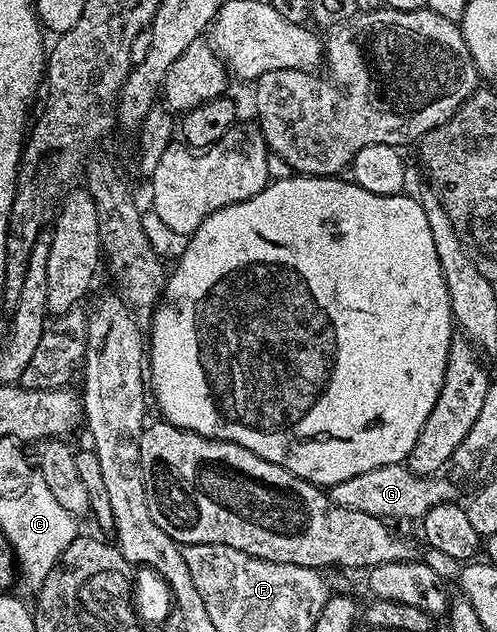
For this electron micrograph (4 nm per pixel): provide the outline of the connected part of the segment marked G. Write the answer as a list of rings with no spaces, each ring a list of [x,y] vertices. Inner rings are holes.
[[[395,463],[382,465],[378,469],[366,469],[366,473],[358,473],[358,477],[346,477],[346,481],[338,481],[334,486],[327,488],[327,493],[334,501],[334,505],[342,505],[342,509],[370,513],[385,521],[393,521],[392,519],[420,521],[434,505],[453,502],[451,481],[440,478],[415,475],[404,463]]]

